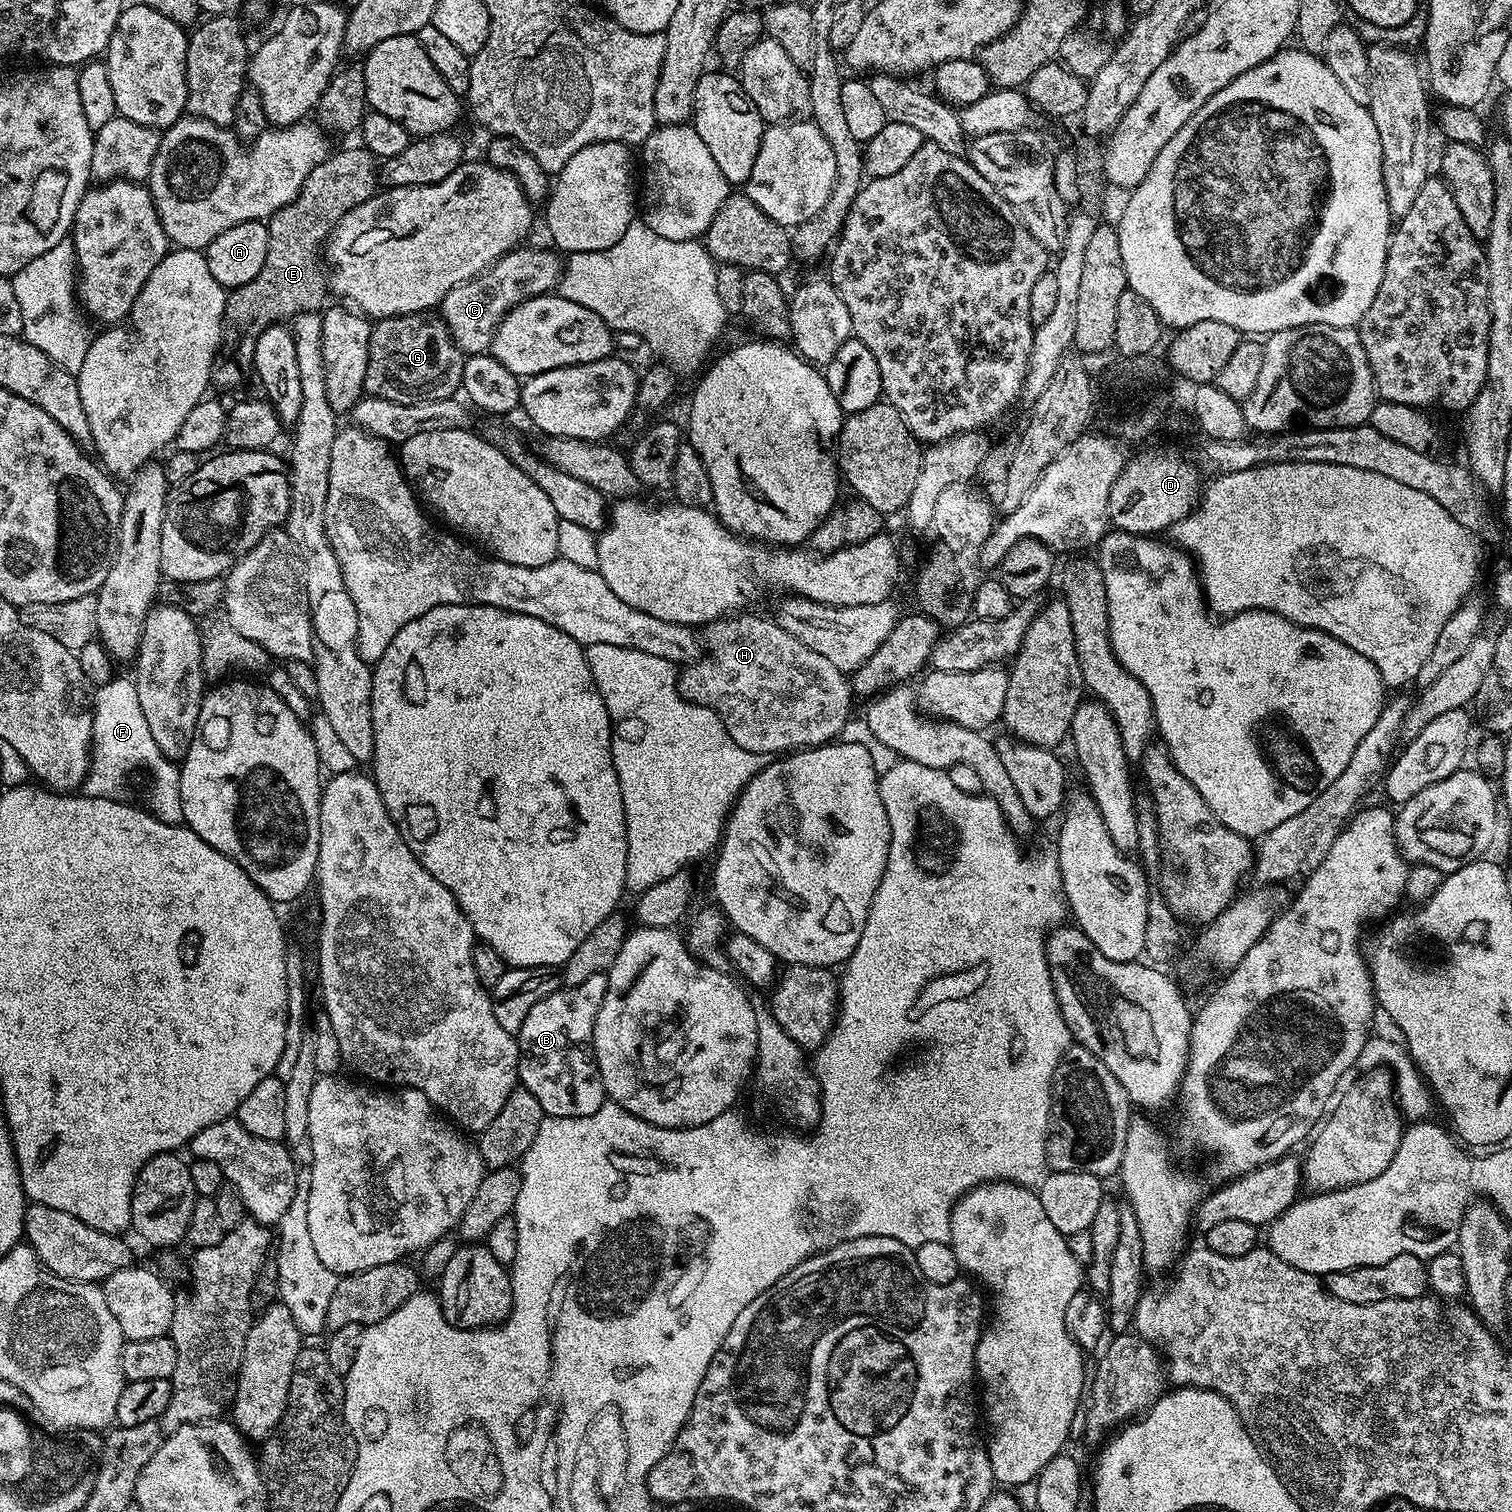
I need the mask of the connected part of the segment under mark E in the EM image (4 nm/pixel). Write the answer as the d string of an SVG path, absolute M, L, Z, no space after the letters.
M357 146L357 148L344 148L341 152L333 151L325 160L318 162L318 166L314 166L314 170L310 170L310 174L306 174L306 182L302 182L302 190L298 190L298 194L288 202L286 206L282 206L275 214L268 217L266 223L268 225L268 237L270 238L270 246L266 250L266 262L262 266L262 270L258 274L258 278L254 278L250 282L246 282L246 286L241 288L233 288L227 293L226 303L224 306L224 318L229 329L246 330L243 339L248 342L255 341L260 334L261 328L268 327L270 321L284 322L296 315L297 312L320 312L325 307L326 301L324 299L330 296L330 284L324 276L320 273L320 264L322 268L322 249L325 247L328 235L334 230L334 226L338 221L348 213L354 206L358 206L362 202L366 202L372 196L376 195L378 191L378 160L373 156L367 148Z

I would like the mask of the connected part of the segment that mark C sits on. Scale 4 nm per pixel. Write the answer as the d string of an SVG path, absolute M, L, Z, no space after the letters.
M521 246L507 252L505 256L491 264L485 272L454 286L446 298L438 305L438 314L452 331L454 342L465 354L484 354L491 349L492 339L505 314L523 300L532 296L551 293L559 285L562 275L562 260L555 251Z

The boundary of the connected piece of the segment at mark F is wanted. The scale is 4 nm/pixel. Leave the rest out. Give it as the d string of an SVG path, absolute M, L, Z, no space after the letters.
M113 677L99 685L93 693L92 754L87 778L81 784L83 795L111 797L125 782L128 774L142 764L152 765L158 760L157 747L151 737L150 726L139 705L137 686L131 678Z

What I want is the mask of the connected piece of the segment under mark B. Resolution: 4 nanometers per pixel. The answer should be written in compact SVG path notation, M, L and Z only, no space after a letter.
M593 974L578 986L562 986L554 994L542 998L538 1006L526 1014L526 1022L522 1022L522 1030L518 1033L520 1045L519 1083L534 1098L538 1098L538 1106L542 1106L545 1116L561 1116L562 1118L582 1118L594 1114L606 1103L604 1083L596 1065L596 1052L592 1048L594 1022L598 1010L602 1006L602 998L606 998L608 977L605 974Z

